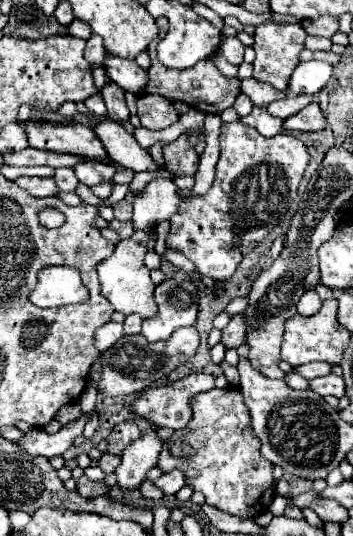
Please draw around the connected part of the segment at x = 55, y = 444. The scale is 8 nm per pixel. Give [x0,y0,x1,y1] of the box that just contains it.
[16,416,90,458]

